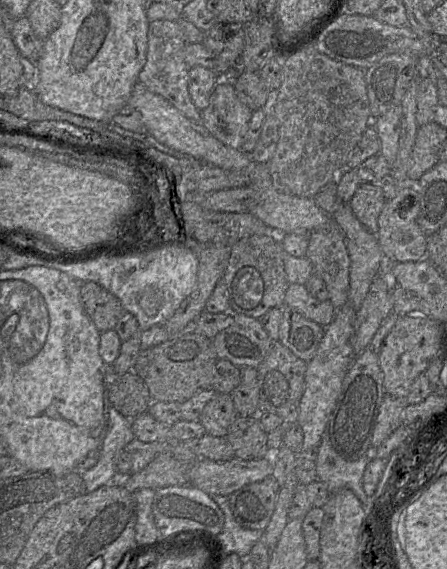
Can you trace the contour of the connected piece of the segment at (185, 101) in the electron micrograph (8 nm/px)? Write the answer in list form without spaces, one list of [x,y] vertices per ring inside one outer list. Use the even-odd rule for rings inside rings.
[[[156,20],[149,23],[148,47],[146,63],[138,76],[138,83],[150,92],[162,96],[188,119],[202,124],[202,115],[193,104],[188,91],[188,76],[190,67],[185,62],[185,47],[187,45],[179,21]]]

